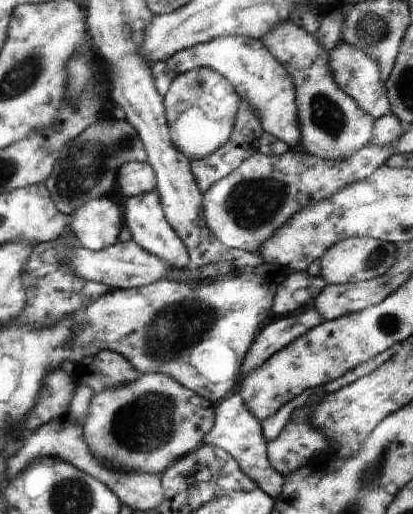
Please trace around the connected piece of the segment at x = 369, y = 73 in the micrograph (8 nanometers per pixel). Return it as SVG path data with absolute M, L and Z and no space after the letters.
M340 41L328 53L329 66L332 67L333 77L336 79L337 85L349 97L352 97L354 101L360 103L362 110L372 115L375 120L385 116L386 111L389 113L389 99L381 83L381 75L377 62L364 49L359 49L347 42Z

